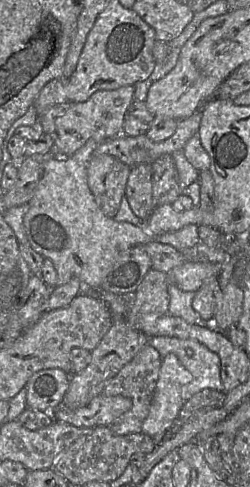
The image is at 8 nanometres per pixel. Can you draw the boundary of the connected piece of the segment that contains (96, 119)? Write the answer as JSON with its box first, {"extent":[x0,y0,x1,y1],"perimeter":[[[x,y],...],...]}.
{"extent":[55,85,135,156],"perimeter":[[[126,85],[113,90],[98,90],[84,102],[69,103],[65,113],[56,119],[55,154],[70,156],[89,140],[106,141],[122,134],[134,92],[135,85]]]}

